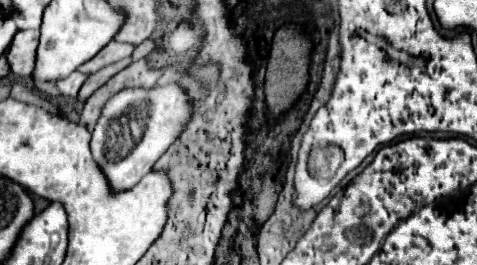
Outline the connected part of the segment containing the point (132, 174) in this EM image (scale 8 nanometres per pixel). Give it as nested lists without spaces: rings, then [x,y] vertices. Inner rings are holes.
[[[173,83],[161,88],[126,88],[114,94],[96,122],[92,132],[92,156],[108,176],[108,182],[116,190],[128,190],[146,176],[156,160],[164,154],[178,138],[180,132],[190,124],[194,116],[194,98],[186,88]],[[192,102],[192,104],[190,104]],[[138,108],[144,108],[146,118],[140,118]]]

